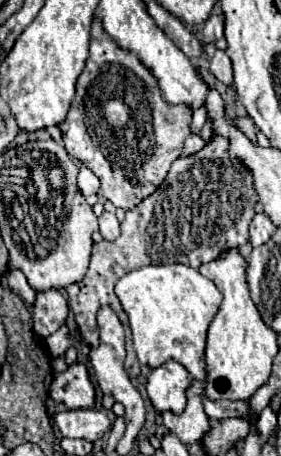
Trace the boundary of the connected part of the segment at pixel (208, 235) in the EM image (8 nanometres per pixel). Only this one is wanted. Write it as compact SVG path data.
M213 136L211 142L197 154L189 158L177 158L163 184L137 208L127 212L125 222L121 222L121 236L113 242L101 240L95 244L85 278L67 288L69 310L75 314L81 340L91 348L97 348L99 342L95 320L99 306L109 304L117 312L127 330L125 372L129 378L139 376L139 360L131 344L127 314L123 312L119 298L113 292L115 282L127 272L149 264L179 262L191 268L199 268L201 264L215 260L221 250L239 248L249 238L247 228L255 216L255 204L259 202L259 196L253 190L251 172L229 156L227 146L229 142L225 138Z

